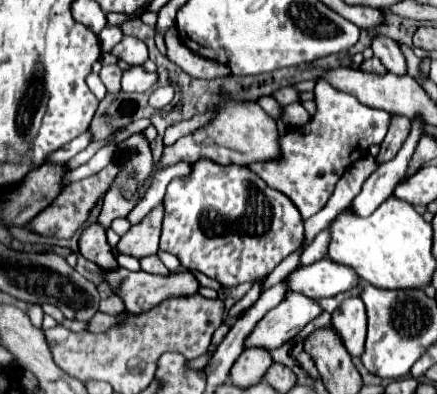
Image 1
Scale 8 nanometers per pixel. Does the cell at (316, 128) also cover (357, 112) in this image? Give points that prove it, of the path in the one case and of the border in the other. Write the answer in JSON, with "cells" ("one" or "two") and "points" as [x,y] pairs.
{"cells":"one","points":[[318,130]]}

